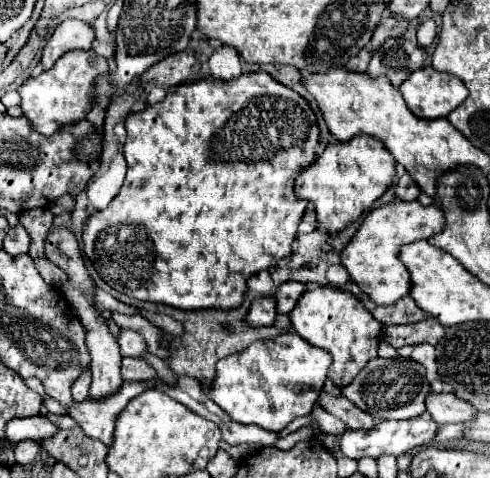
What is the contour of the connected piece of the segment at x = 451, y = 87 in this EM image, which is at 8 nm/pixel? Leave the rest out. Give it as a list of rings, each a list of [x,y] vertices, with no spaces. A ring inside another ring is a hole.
[[[432,67],[414,71],[400,85],[400,93],[408,109],[416,117],[424,119],[448,117],[450,111],[454,111],[468,97],[468,89],[458,77],[440,73]]]

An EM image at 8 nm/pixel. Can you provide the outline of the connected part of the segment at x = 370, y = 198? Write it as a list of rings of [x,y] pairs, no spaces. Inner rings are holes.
[[[358,135],[346,143],[330,143],[324,153],[296,177],[294,193],[308,199],[316,207],[318,225],[328,233],[340,233],[352,225],[394,181],[394,157],[366,135]]]

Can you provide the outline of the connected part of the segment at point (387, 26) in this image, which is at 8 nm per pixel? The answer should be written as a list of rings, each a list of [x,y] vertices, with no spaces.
[[[392,17],[380,21],[374,35],[372,35],[372,39],[370,39],[370,51],[376,51],[378,47],[382,47],[382,43],[390,37],[402,37],[406,27],[408,27],[406,21],[396,21]]]

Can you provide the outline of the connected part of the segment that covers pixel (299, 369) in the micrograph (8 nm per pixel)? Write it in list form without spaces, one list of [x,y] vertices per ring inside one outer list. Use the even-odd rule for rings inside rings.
[[[288,331],[278,337],[278,343],[254,341],[246,351],[220,359],[208,397],[218,403],[230,419],[278,433],[296,417],[310,415],[324,387],[330,363],[328,351],[310,345],[298,333]]]

